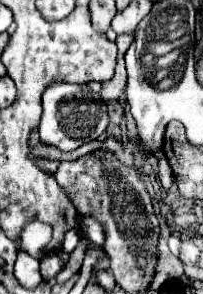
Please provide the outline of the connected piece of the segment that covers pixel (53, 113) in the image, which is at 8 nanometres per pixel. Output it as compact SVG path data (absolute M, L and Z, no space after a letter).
M51 83L43 93L43 115L39 123L39 141L59 147L63 153L75 151L87 141L99 139L109 127L109 109L101 99L83 99L87 87L73 83Z

